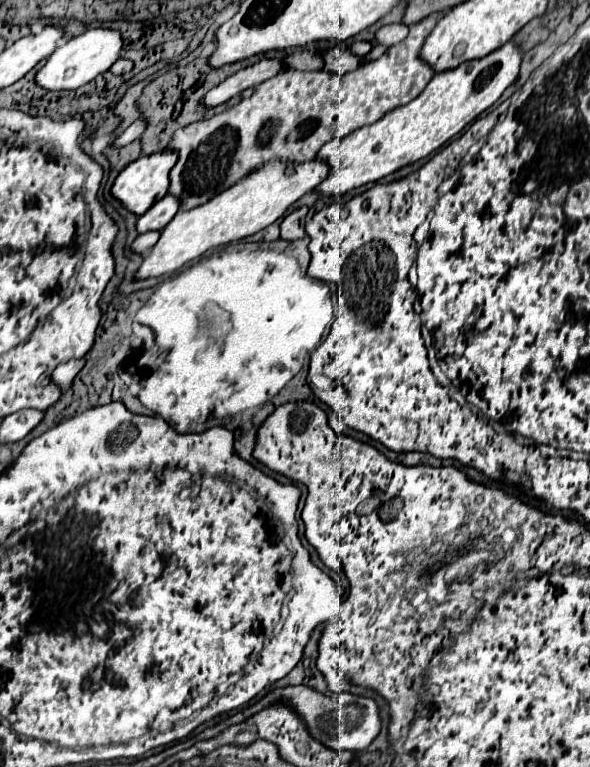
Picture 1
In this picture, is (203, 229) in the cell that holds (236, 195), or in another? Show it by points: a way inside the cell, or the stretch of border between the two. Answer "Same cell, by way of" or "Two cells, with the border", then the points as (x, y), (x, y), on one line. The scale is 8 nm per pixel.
Same cell, by way of (220, 213)

